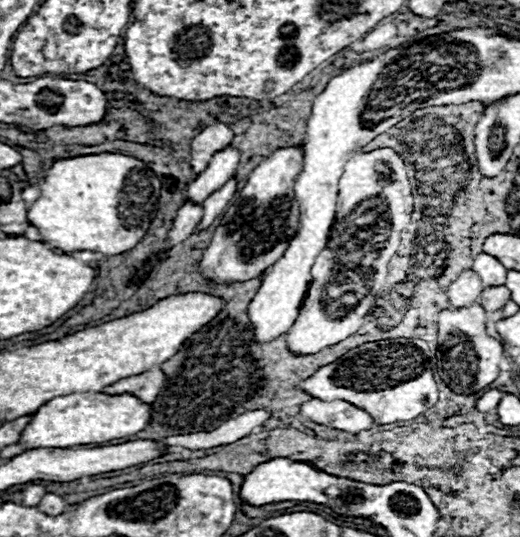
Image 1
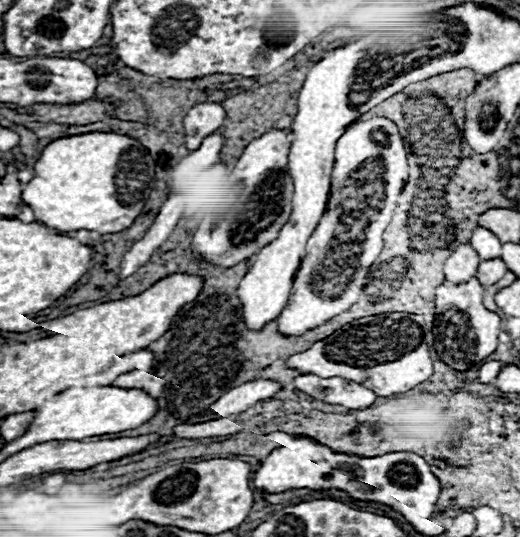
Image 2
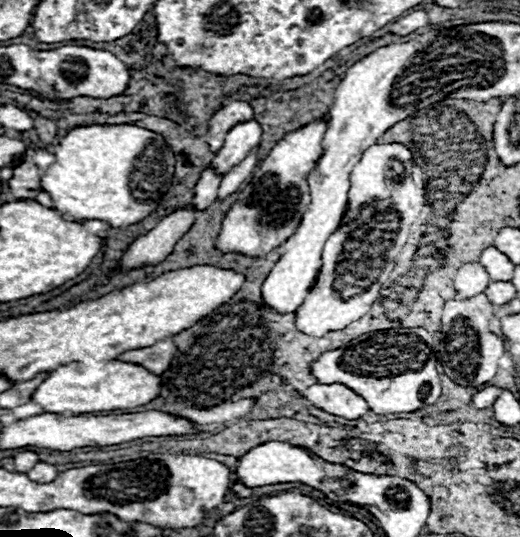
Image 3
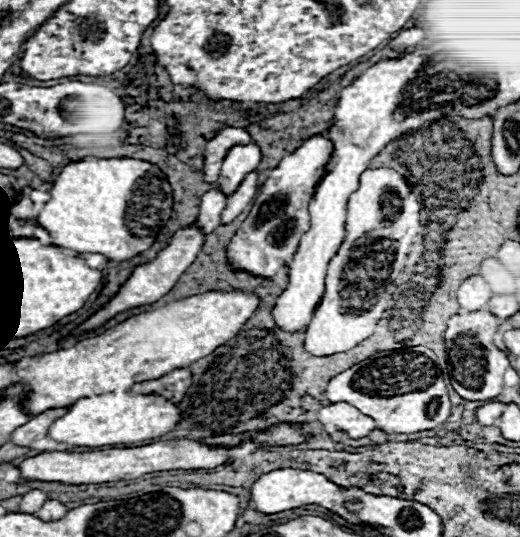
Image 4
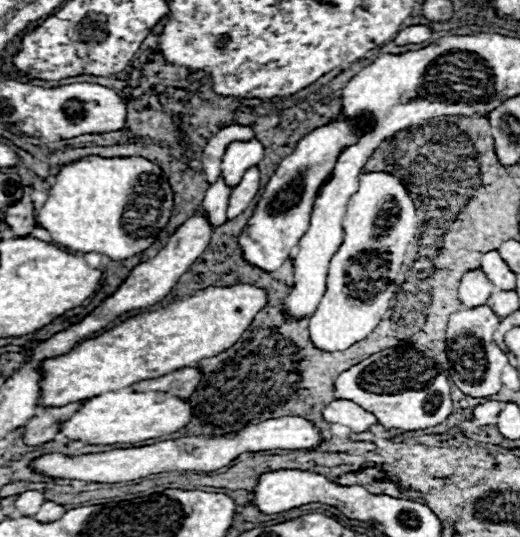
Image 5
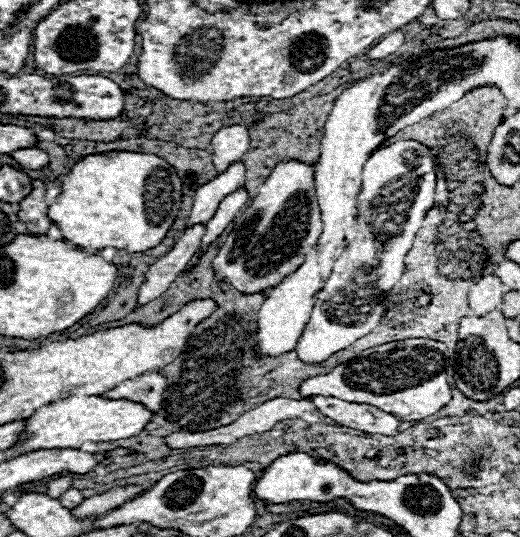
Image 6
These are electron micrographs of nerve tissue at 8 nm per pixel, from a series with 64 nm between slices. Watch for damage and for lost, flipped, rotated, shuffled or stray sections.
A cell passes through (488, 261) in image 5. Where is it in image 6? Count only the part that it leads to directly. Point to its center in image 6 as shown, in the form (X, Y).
(515, 278)

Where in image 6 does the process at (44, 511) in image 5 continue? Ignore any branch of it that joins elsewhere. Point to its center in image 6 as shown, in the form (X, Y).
(71, 498)

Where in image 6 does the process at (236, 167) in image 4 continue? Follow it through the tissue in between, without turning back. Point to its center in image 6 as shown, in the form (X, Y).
(208, 198)

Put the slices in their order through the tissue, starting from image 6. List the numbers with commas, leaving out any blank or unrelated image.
6, 2, 1, 3, 4, 5

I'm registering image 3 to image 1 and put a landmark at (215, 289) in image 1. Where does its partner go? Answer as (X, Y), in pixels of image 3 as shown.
(223, 269)

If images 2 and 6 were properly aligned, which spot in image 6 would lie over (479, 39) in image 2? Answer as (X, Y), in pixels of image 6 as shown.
(509, 65)

